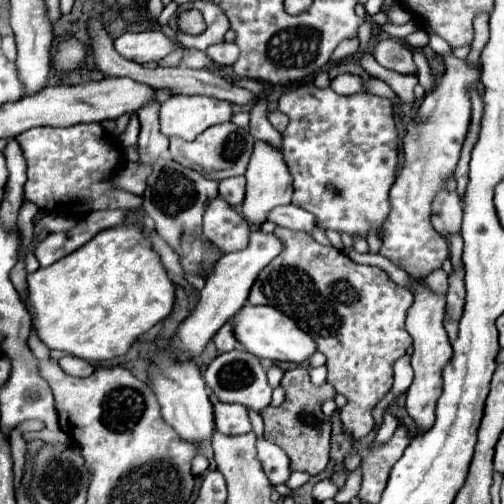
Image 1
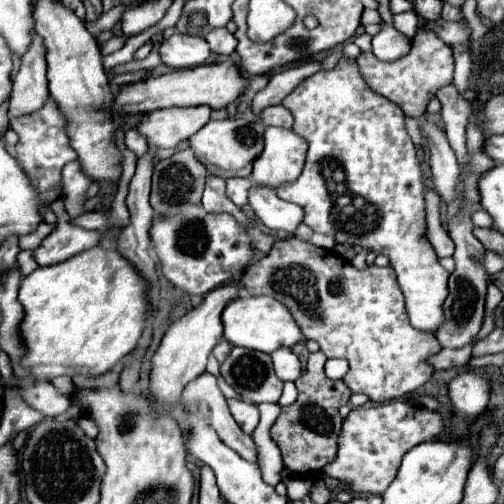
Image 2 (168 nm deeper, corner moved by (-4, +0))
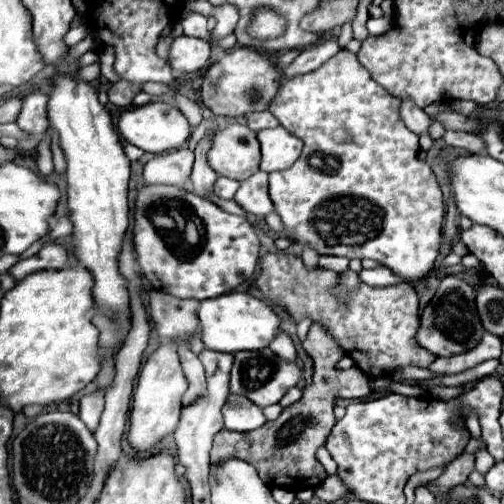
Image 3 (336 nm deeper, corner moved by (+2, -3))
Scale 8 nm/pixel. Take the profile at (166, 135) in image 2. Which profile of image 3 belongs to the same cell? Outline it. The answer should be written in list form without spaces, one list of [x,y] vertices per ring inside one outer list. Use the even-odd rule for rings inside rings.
[[[159,101],[125,111],[119,117],[117,129],[125,137],[127,143],[141,147],[143,151],[149,151],[149,153],[163,153],[163,151],[177,149],[189,139],[189,133],[191,133],[191,127],[189,127],[185,115],[177,107],[167,105],[167,103],[159,103]]]

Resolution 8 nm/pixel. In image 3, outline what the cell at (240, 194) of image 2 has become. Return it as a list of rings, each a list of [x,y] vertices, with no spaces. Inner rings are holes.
[[[219,177],[219,179],[215,181],[215,187],[213,187],[213,191],[215,191],[219,197],[223,197],[223,199],[233,199],[233,195],[235,195],[237,189],[239,189],[239,181],[233,181],[233,179],[229,179],[229,177]]]

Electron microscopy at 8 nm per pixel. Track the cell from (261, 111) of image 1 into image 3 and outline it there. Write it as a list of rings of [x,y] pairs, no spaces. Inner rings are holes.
[[[325,39],[317,45],[311,45],[309,49],[305,49],[291,65],[285,67],[283,71],[283,77],[285,79],[291,79],[295,75],[301,75],[301,73],[309,73],[309,71],[315,71],[317,67],[321,67],[325,61],[329,61],[333,55],[339,53],[339,43],[335,39]]]

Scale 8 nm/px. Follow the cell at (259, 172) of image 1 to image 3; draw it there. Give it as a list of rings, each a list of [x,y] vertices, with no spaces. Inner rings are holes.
[[[281,125],[275,129],[263,129],[257,133],[261,143],[261,171],[281,171],[289,169],[301,155],[303,141],[295,135],[289,135]]]

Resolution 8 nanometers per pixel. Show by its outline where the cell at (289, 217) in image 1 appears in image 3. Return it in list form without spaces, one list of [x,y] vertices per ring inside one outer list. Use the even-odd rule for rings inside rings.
[[[257,171],[253,177],[241,181],[241,187],[235,193],[235,201],[251,215],[265,217],[273,211],[273,203],[267,193],[267,173]]]

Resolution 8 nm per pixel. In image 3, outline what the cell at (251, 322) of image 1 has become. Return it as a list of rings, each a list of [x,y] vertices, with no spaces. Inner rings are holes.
[[[225,293],[215,299],[205,299],[201,301],[197,315],[201,321],[201,341],[205,349],[223,353],[263,349],[273,341],[281,325],[279,317],[271,311],[271,307],[247,293]]]

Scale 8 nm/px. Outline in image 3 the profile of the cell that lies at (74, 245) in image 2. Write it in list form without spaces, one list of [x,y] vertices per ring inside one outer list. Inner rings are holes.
[[[45,243],[41,251],[29,259],[17,261],[7,273],[13,275],[15,281],[21,281],[29,273],[43,271],[43,269],[63,269],[67,263],[67,249],[59,243]]]

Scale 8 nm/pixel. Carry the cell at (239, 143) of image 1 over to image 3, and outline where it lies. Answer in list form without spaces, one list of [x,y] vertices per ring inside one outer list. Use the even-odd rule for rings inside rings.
[[[239,123],[227,125],[223,131],[217,131],[207,159],[209,159],[209,165],[223,177],[229,177],[235,181],[243,181],[251,177],[253,173],[259,171],[259,163],[261,163],[261,151],[259,151],[259,141],[255,137],[255,131]]]

